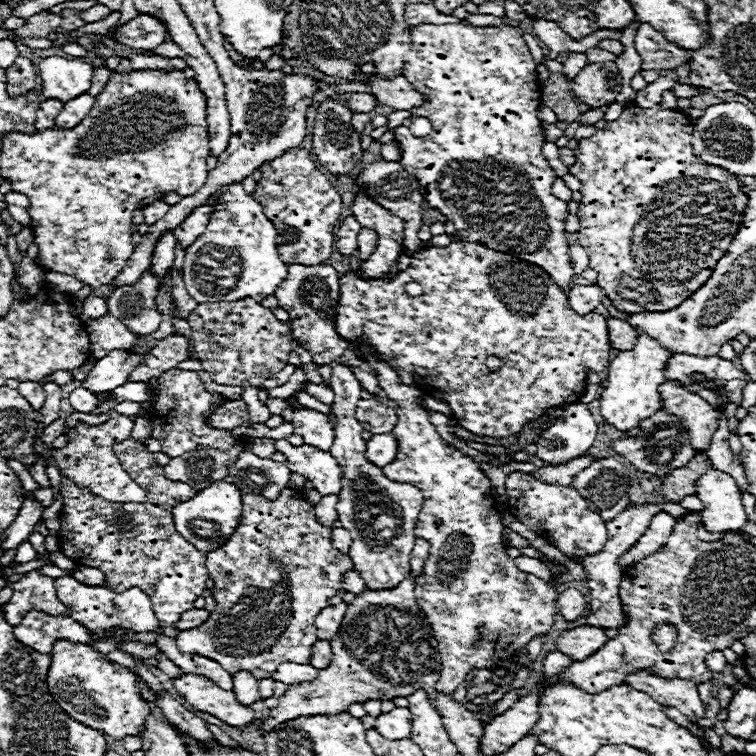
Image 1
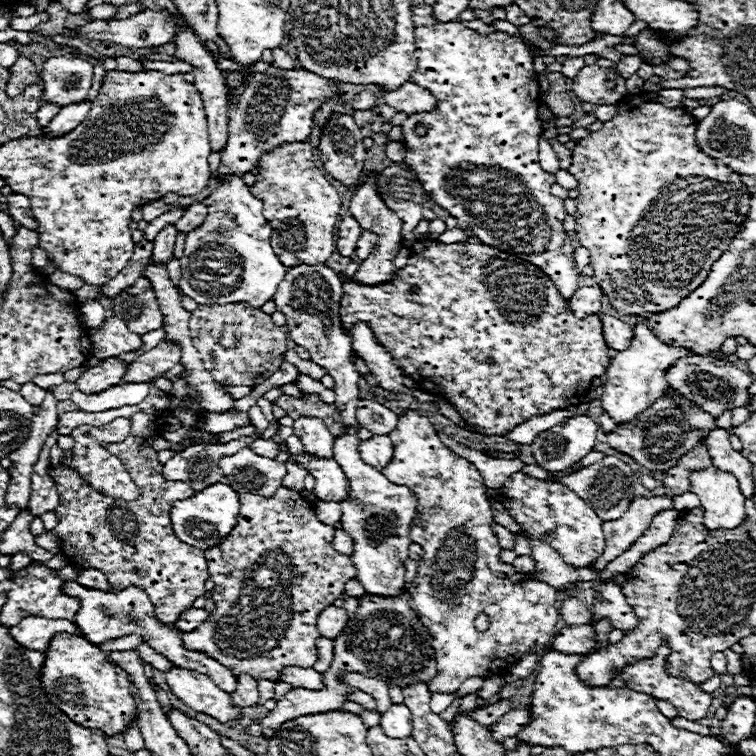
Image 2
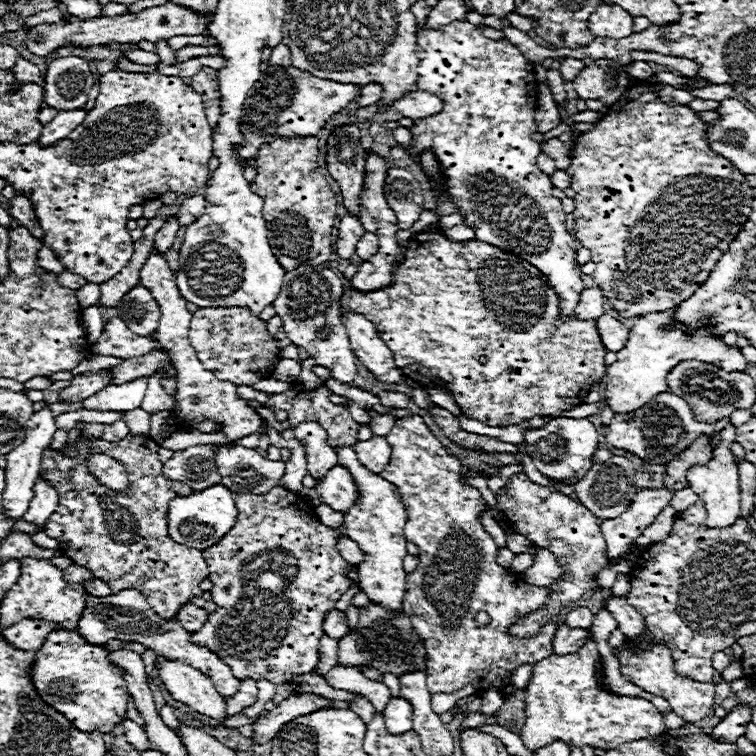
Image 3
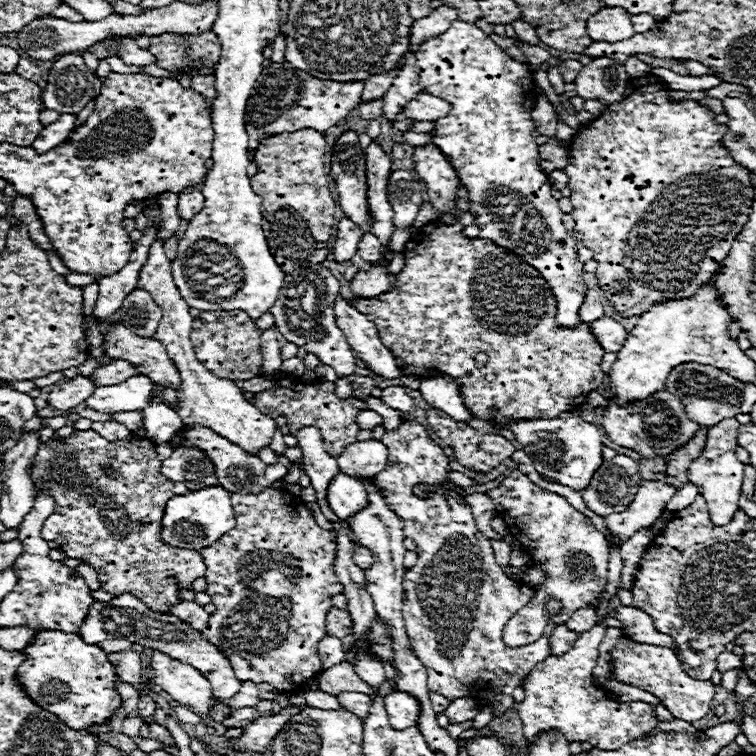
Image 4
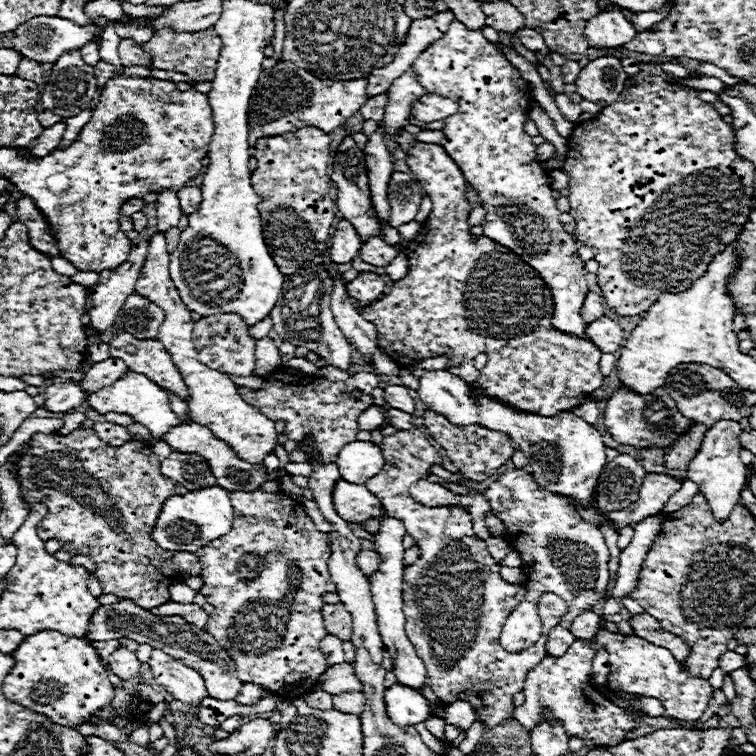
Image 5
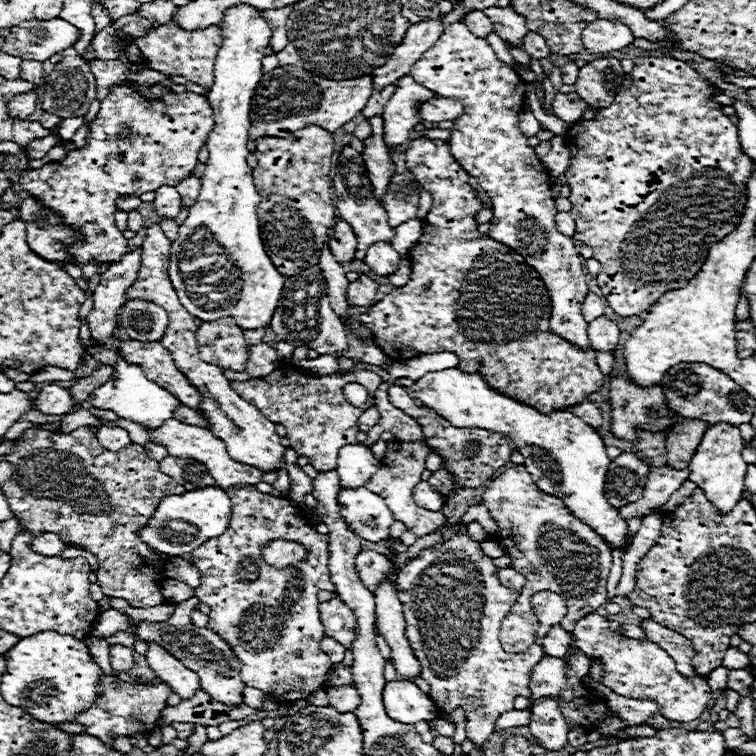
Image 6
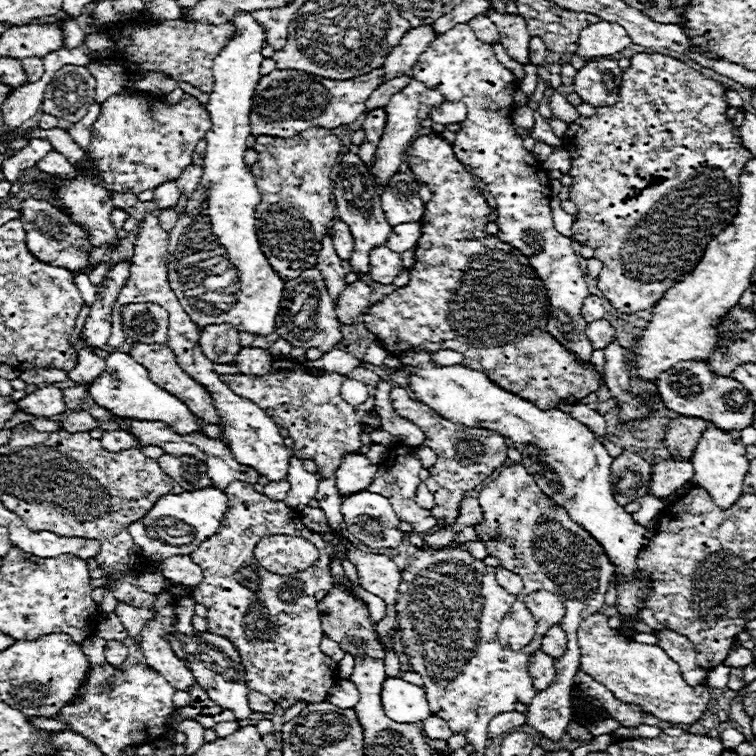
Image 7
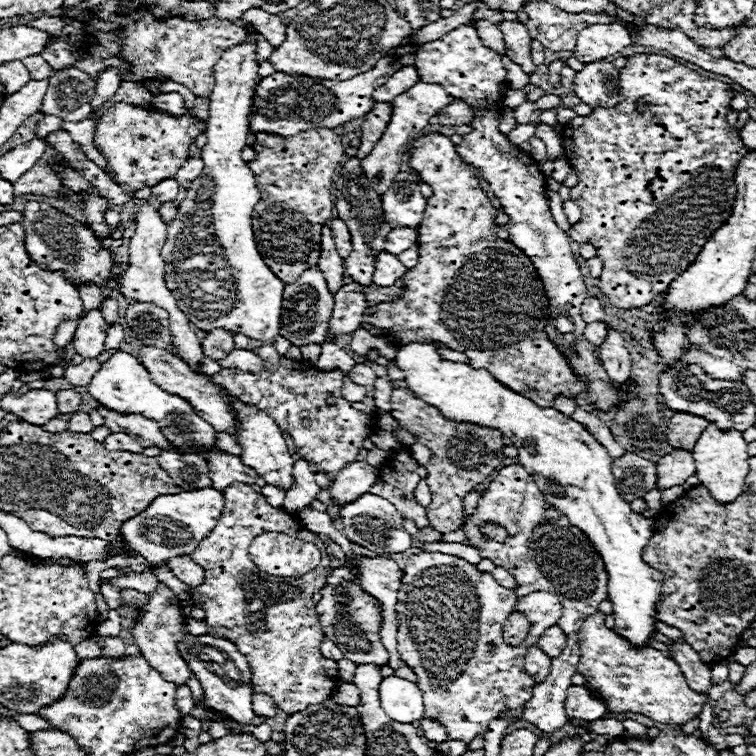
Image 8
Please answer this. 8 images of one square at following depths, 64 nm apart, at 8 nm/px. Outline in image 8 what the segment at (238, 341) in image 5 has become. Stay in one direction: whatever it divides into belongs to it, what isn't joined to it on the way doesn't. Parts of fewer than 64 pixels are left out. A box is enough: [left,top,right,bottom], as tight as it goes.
[202,328,234,360]

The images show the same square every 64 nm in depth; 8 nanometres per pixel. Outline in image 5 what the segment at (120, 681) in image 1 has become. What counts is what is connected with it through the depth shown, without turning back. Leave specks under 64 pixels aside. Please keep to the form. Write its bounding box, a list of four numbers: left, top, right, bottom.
[4,630,114,728]

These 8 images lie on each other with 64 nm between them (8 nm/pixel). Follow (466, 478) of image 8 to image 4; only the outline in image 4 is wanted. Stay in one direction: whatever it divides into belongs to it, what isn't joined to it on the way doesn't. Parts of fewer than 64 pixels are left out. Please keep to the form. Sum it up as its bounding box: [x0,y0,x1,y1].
[382,386,516,472]

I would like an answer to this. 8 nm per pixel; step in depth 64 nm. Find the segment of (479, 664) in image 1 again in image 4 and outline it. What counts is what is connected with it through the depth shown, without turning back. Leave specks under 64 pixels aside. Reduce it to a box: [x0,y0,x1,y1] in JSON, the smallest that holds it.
[336,296,556,716]

